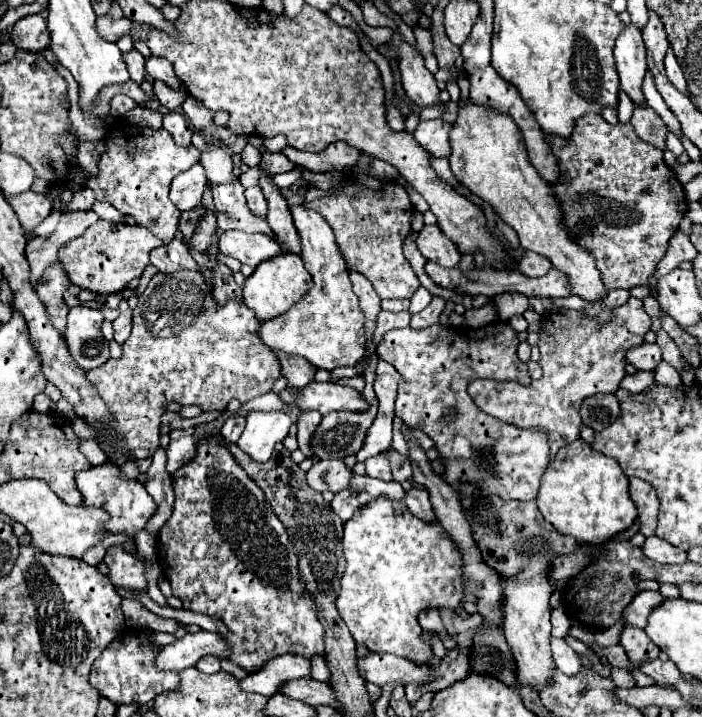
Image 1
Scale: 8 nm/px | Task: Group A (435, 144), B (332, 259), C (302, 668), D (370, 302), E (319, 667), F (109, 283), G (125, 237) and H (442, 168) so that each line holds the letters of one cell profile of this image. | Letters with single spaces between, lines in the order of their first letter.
A
B
C
D
E
F G
H

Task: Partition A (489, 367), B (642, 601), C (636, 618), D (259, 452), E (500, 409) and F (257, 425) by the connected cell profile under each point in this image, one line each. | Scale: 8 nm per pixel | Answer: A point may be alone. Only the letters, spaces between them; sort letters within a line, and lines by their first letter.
A
B C
D F
E

